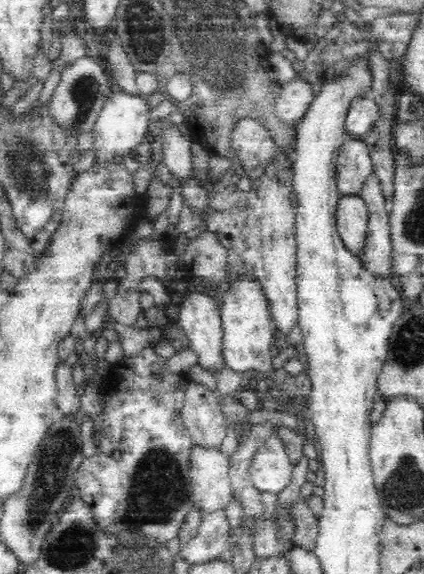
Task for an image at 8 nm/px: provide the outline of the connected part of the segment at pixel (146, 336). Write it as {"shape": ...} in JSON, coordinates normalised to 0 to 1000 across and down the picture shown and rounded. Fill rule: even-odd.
{"shape":[[[259,554],[243,563],[250,573],[269,573],[281,585],[281,594],[297,617],[321,617],[335,610],[344,599],[370,598],[380,589],[380,571],[358,570],[356,573],[321,573],[314,566],[278,563]]]}

